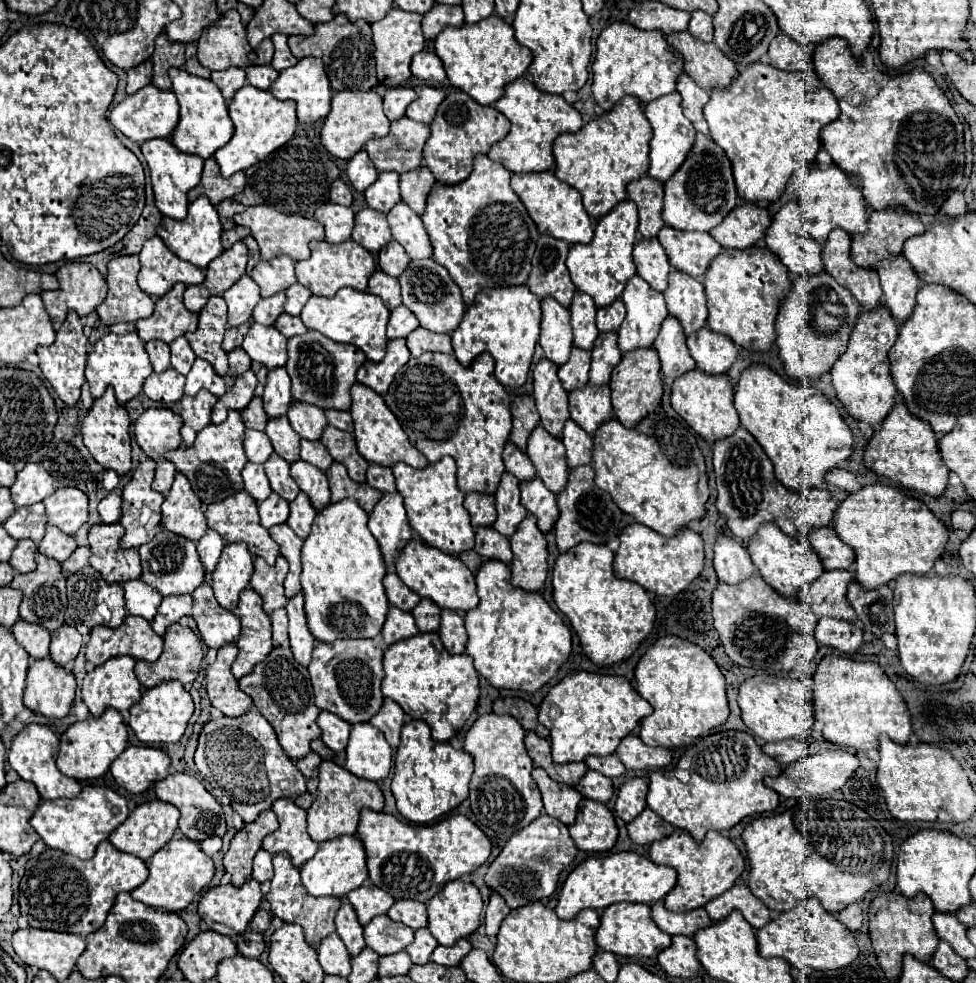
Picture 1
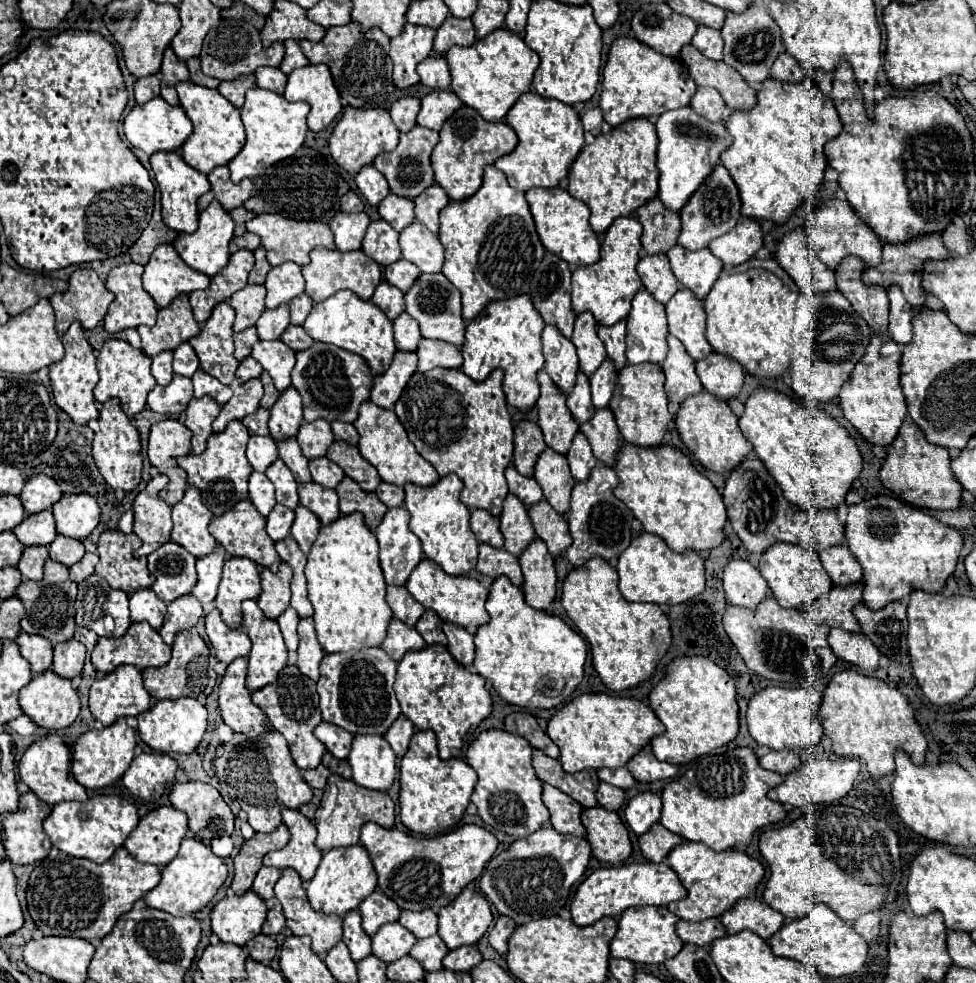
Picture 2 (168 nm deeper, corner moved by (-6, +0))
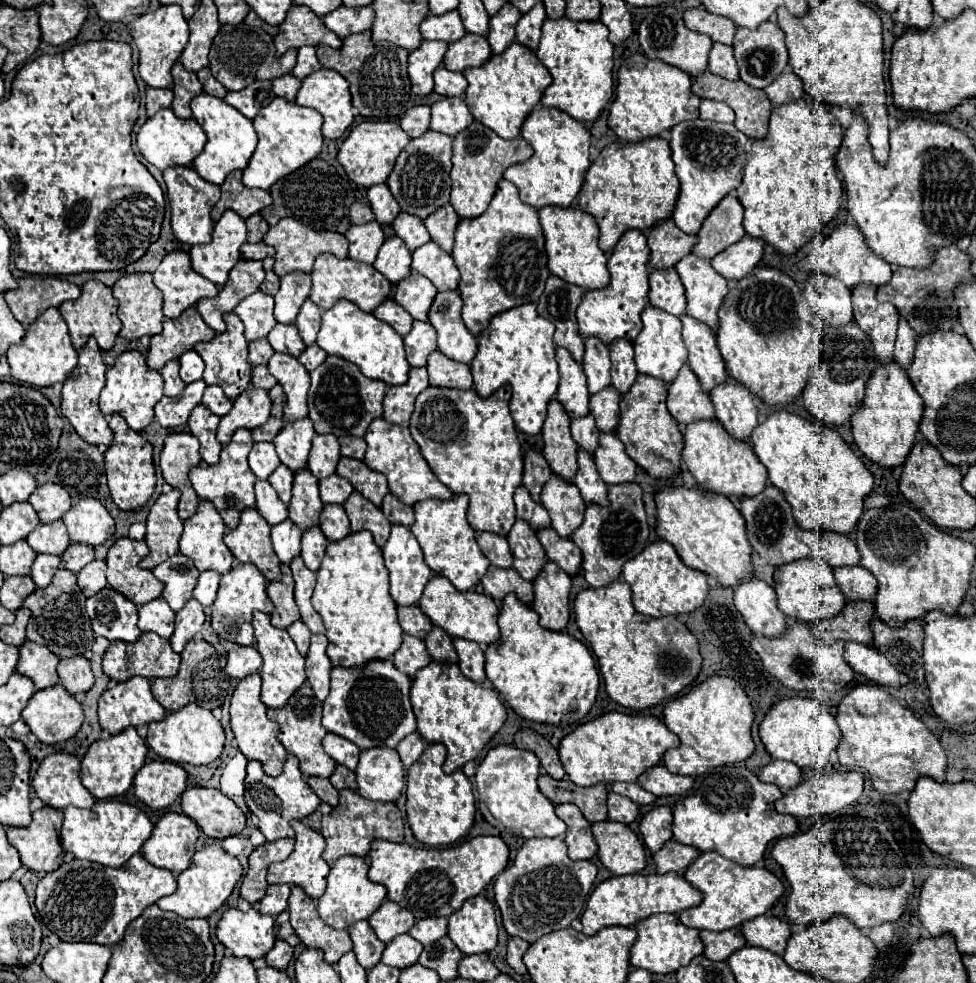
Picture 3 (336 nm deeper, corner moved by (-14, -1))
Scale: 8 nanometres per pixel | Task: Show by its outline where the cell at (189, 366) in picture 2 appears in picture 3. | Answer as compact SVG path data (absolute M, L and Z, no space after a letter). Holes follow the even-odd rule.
M188 350L180 356L180 378L186 384L192 384L192 382L200 380L202 372L204 372L204 362L202 362L200 356L196 356L194 350Z

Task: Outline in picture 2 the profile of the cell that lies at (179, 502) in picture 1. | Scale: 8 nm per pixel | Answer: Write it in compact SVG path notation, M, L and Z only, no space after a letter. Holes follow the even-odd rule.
M188 487L182 501L172 505L172 541L180 543L194 557L204 557L218 545L208 531L212 511L202 503L200 491Z

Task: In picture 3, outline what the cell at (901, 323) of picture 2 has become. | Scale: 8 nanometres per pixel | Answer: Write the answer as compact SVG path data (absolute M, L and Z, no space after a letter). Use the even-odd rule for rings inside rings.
M900 320L898 324L898 338L896 338L896 348L894 348L894 360L902 366L908 368L914 356L914 346L916 346L916 332L908 326L906 320Z

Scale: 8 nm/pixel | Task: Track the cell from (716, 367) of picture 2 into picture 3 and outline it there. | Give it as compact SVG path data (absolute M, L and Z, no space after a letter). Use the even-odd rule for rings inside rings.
M726 380L712 390L710 400L724 430L732 438L748 442L752 430L758 426L758 408L752 402L752 394L738 382Z

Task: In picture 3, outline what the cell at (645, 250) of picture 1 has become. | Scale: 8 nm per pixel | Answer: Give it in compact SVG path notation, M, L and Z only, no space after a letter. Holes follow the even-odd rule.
M652 270L650 272L650 304L654 308L662 308L668 314L682 316L686 310L684 286L680 284L680 276L676 270Z

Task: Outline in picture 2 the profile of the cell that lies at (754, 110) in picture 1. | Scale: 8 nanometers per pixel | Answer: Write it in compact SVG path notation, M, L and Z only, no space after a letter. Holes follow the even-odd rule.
M772 77L762 83L762 89L758 91L758 103L752 109L732 111L726 119L722 119L722 125L726 127L728 135L732 135L732 143L728 151L720 155L720 161L740 189L742 215L758 221L770 219L774 223L784 223L790 213L804 203L806 197L812 197L818 191L826 169L824 143L842 131L842 123L832 99L826 97L816 83L778 83Z

